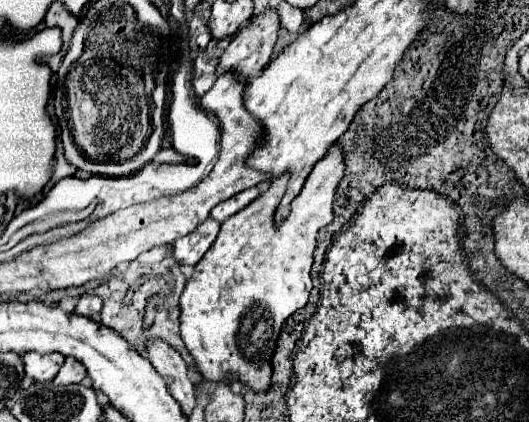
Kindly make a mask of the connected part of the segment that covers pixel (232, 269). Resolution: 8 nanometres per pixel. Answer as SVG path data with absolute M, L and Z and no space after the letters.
M334 143L328 153L314 165L314 169L310 171L302 193L292 201L292 209L288 213L288 217L276 227L274 221L274 213L284 197L286 191L286 183L290 179L288 173L276 177L270 187L248 207L244 207L242 211L238 211L238 215L232 215L230 219L226 219L226 223L222 223L220 233L216 237L216 241L212 243L212 247L206 251L206 255L198 261L198 265L194 267L194 273L190 277L190 281L186 283L186 289L182 293L180 299L180 331L182 331L182 339L190 351L190 355L196 359L196 367L202 373L204 379L210 381L218 381L222 377L230 377L230 379L238 379L242 383L246 383L250 389L266 389L270 387L270 375L272 375L272 367L270 367L270 359L274 353L274 345L268 343L268 347L264 351L260 351L260 359L250 359L244 355L244 351L238 345L238 331L240 331L240 323L246 315L246 311L254 309L256 305L262 305L274 323L274 339L280 335L282 323L300 307L304 307L308 303L308 295L312 289L312 279L310 279L310 267L312 267L312 255L316 249L316 239L318 239L318 231L322 227L326 227L328 223L332 223L334 219L334 197L336 197L336 189L338 183L344 177L344 151L342 147L338 147L338 143Z

